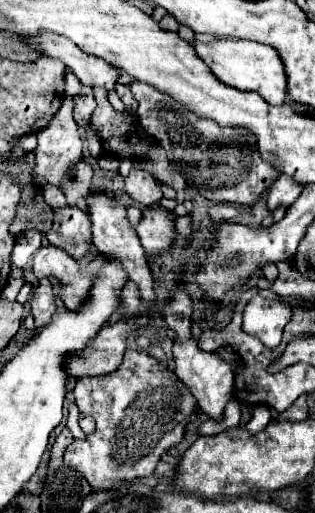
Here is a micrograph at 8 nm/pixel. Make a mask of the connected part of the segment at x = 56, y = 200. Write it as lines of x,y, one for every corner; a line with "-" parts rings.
46,184
42,188
42,194
44,194
44,202
50,206
50,208
62,208
66,204
66,198
62,194
60,188
52,186
52,184

